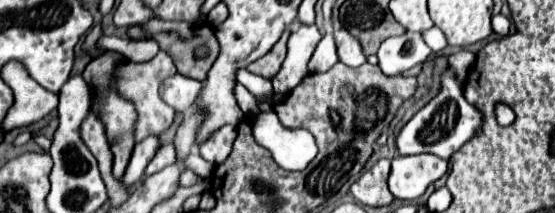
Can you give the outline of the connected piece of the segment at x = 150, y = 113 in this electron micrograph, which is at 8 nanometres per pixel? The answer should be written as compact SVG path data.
M160 51L152 61L144 61L144 63L126 62L122 67L118 67L118 81L114 81L114 89L124 93L124 97L134 101L134 105L136 105L136 111L138 111L138 121L136 121L136 131L134 131L136 141L146 139L150 133L162 135L172 125L174 109L162 101L158 87L162 85L162 81L166 77L170 77L174 73L176 73L176 65L172 61L172 57L164 51Z

